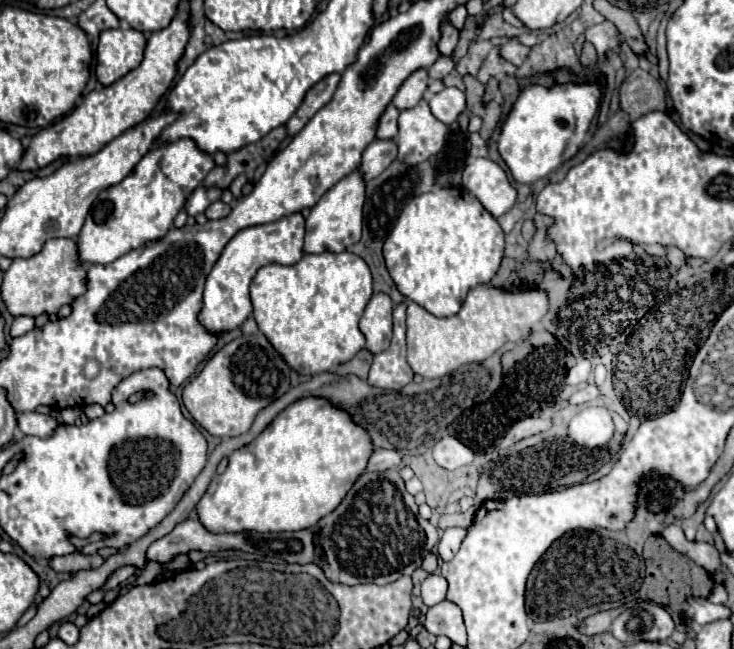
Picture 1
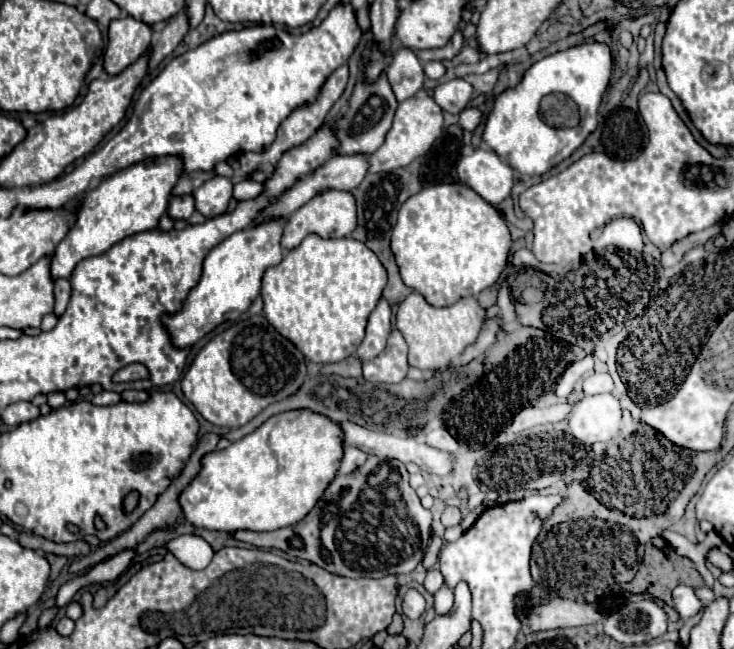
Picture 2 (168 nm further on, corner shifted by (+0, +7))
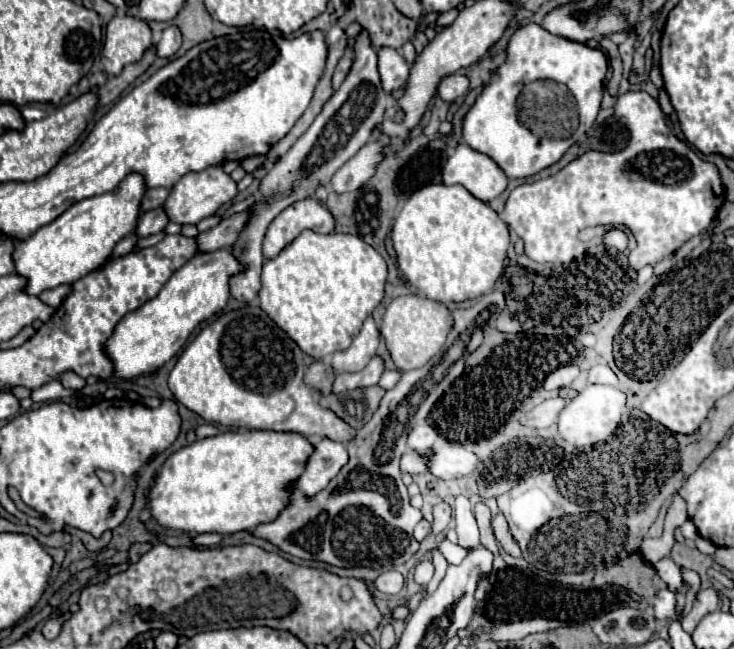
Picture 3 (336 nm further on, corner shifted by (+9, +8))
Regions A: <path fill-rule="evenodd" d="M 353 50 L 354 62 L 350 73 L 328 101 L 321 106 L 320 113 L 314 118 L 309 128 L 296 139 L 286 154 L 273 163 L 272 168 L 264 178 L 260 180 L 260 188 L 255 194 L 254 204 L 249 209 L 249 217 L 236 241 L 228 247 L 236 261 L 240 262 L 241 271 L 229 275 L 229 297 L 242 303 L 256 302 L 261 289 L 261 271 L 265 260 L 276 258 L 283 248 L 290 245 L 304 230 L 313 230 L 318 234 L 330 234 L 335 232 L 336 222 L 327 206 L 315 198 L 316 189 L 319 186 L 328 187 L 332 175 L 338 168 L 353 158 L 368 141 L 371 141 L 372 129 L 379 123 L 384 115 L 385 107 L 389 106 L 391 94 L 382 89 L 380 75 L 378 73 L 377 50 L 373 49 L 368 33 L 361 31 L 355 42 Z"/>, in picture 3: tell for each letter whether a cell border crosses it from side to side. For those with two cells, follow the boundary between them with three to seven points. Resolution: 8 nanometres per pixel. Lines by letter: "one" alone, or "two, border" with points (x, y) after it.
A: two, border (314, 197), (299, 199), (288, 205), (267, 226), (261, 243), (261, 253), (265, 259)

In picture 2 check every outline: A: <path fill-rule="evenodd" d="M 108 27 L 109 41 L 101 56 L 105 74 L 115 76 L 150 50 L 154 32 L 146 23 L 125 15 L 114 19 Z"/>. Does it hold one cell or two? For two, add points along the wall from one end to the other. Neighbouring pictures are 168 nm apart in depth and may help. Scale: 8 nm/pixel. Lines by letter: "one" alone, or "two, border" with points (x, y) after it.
A: one

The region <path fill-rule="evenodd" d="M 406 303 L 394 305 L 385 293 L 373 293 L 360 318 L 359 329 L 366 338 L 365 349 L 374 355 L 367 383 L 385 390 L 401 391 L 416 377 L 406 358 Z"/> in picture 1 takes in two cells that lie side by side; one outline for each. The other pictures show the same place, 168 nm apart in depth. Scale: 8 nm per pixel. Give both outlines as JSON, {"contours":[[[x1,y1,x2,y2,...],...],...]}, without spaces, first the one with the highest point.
{"contours":[[[373,293,360,318,359,329,366,338,365,349,373,355,387,350,392,340,394,302,385,293]],[[406,303,394,305,392,340,387,350,374,355,367,383,385,390,401,391,416,377,406,358]]]}

